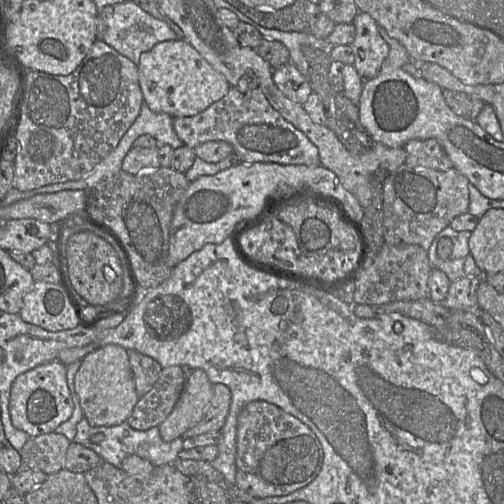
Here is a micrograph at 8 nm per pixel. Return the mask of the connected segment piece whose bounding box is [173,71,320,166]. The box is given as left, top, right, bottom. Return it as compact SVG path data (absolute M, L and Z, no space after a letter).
M252 71L245 72L236 86L230 86L223 98L204 111L194 116L174 117L173 129L184 145L193 149L208 141L220 140L231 144L240 163L320 164L318 148L271 106Z

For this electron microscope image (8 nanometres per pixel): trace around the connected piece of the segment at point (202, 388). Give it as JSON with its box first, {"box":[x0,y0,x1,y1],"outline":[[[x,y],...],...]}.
{"box":[158,369,213,442],"outline":[[[193,369],[168,417],[158,426],[163,441],[171,442],[196,425],[204,416],[213,384],[202,369]]]}

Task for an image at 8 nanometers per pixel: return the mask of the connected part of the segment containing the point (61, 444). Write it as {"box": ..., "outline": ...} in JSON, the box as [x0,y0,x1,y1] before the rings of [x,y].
{"box":[19,432,70,475],"outline":[[[56,432],[30,437],[19,451],[22,468],[39,470],[47,475],[63,469],[70,443],[65,435]]]}

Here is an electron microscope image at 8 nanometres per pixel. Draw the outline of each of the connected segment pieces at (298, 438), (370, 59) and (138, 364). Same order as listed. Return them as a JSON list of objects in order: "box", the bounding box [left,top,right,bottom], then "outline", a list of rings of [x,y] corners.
[{"box":[236,400,323,498],"outline":[[[257,400],[245,404],[237,418],[236,487],[254,498],[285,496],[308,485],[323,465],[322,446],[312,430],[278,406]]]},{"box":[350,12,389,80],"outline":[[[358,12],[352,23],[355,27],[355,38],[350,44],[354,54],[353,66],[363,80],[369,80],[379,73],[389,55],[389,46],[378,31],[378,24],[368,13]]]},{"box":[126,349,162,398],"outline":[[[126,349],[139,398],[151,390],[158,380],[162,367],[154,359],[136,350]]]}]

